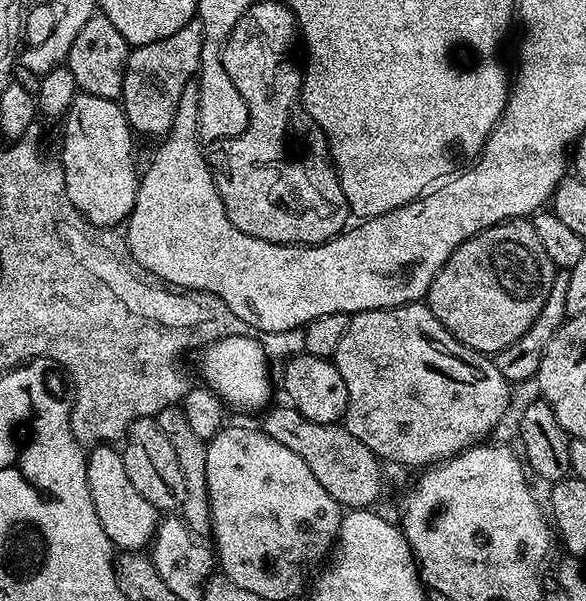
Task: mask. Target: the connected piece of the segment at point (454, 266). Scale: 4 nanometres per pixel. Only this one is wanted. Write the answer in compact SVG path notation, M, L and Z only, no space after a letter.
M513 218L509 222L499 222L485 228L458 246L449 260L445 260L437 276L433 276L425 305L458 342L473 348L478 354L494 356L529 332L533 320L537 320L541 308L545 308L545 300L553 288L556 273L557 267L553 260L549 260L545 248L541 248L541 240L537 240L537 232L533 232L531 221Z

